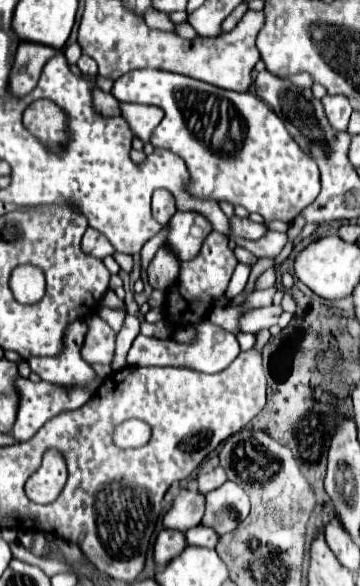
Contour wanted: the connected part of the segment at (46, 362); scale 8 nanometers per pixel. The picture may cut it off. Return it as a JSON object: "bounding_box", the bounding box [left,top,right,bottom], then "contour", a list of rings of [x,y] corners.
{"bounding_box":[28,321,98,387],"contour":[[[84,321],[72,323],[72,327],[68,327],[68,335],[64,337],[64,355],[56,355],[56,359],[28,359],[32,373],[58,387],[92,385],[98,375],[80,355],[86,331],[88,327]]]}

